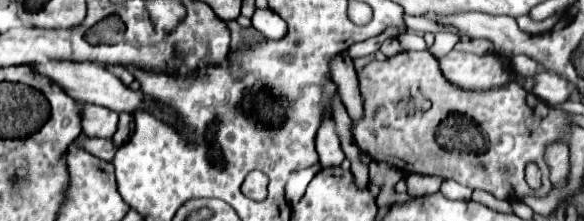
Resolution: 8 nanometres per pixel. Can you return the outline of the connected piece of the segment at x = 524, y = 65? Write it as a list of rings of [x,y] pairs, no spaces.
[[[525,54],[513,56],[513,58],[511,58],[511,64],[513,64],[515,72],[519,72],[521,76],[535,76],[535,74],[539,72],[539,68],[541,68],[537,60],[533,60],[533,58],[525,56]]]

